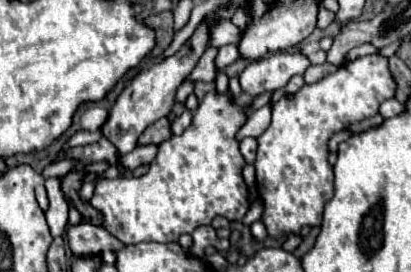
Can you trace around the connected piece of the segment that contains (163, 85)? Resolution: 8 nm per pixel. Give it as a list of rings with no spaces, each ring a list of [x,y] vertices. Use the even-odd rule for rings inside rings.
[[[202,22],[196,32],[192,34],[192,38],[182,46],[182,50],[170,58],[166,58],[160,64],[154,64],[148,70],[142,70],[136,78],[132,78],[132,82],[122,90],[122,94],[118,96],[118,100],[114,102],[114,106],[108,112],[108,120],[102,124],[102,134],[118,148],[120,154],[128,154],[134,146],[138,136],[158,118],[164,118],[170,114],[172,106],[174,106],[174,94],[176,88],[184,82],[184,78],[190,74],[190,70],[196,66],[198,58],[202,56],[202,52],[206,50],[206,42],[208,42],[208,28],[206,22]]]

